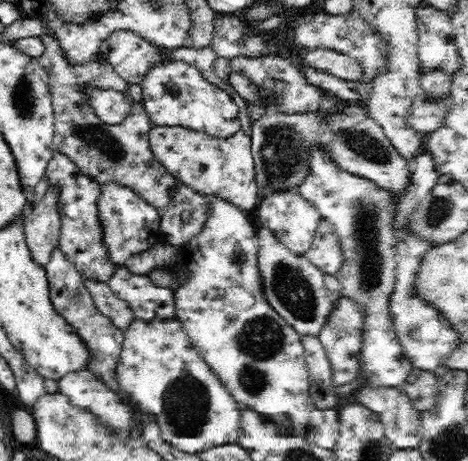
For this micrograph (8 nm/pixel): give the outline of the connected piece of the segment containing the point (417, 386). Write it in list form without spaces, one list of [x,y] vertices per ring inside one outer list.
[[[414,368],[401,387],[402,392],[420,412],[430,410],[437,402],[438,377],[434,372]]]

